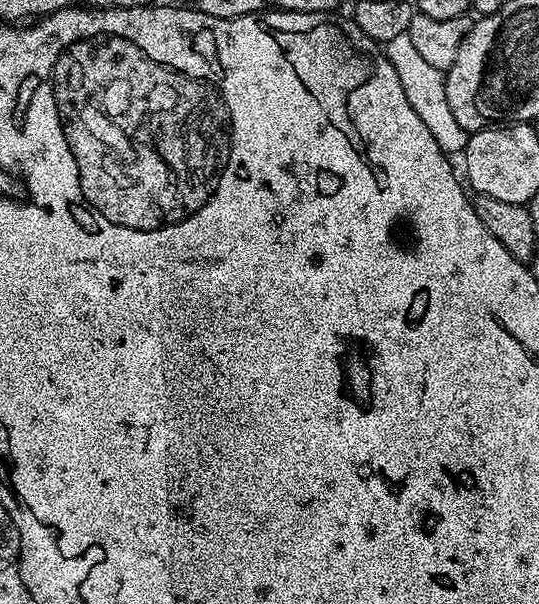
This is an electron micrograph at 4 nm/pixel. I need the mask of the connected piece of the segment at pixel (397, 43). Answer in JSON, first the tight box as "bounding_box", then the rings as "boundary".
{"bounding_box":[383,32,470,155],"boundary":[[[408,32],[387,41],[383,51],[390,59],[399,82],[402,83],[402,91],[406,95],[406,100],[410,102],[410,107],[414,107],[415,113],[422,118],[422,123],[426,123],[426,128],[430,130],[430,135],[434,135],[438,147],[442,147],[442,151],[449,155],[463,154],[465,147],[468,146],[470,134],[459,125],[458,119],[454,119],[454,114],[450,111],[450,102],[446,100],[445,70],[433,67],[416,50]]]}

